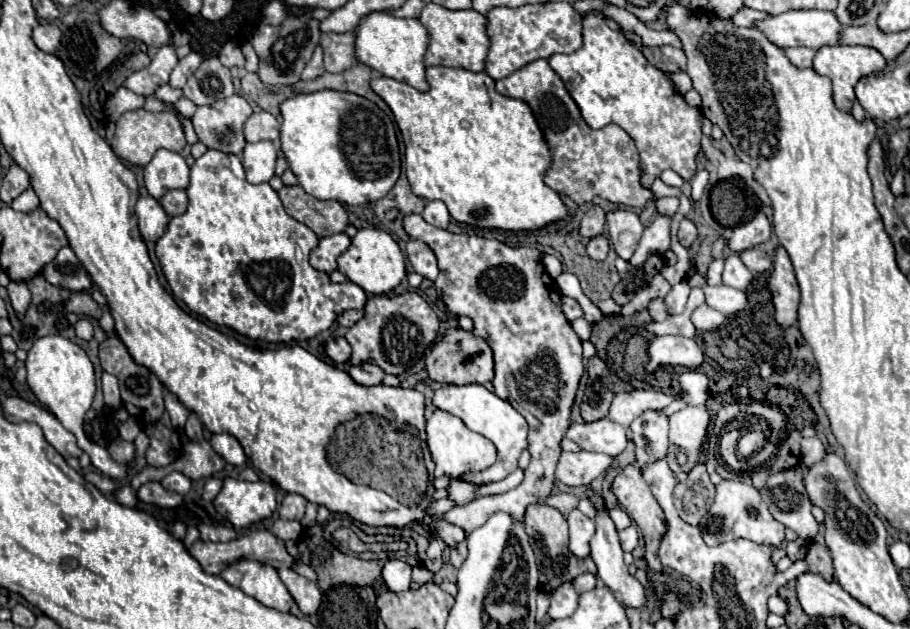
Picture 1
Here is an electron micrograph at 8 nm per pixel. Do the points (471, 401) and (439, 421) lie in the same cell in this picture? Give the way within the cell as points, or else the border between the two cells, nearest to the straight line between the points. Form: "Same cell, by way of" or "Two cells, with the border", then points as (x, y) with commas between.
Two cells, with the border (437, 409), (445, 410), (450, 412), (450, 414), (454, 414), (454, 416), (458, 416), (472, 432), (485, 436), (492, 444), (495, 444), (497, 450)

